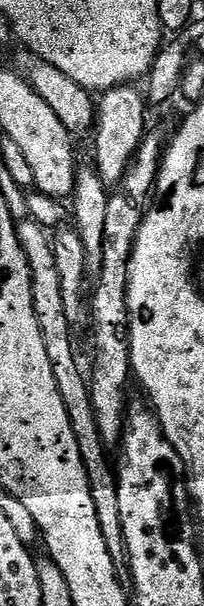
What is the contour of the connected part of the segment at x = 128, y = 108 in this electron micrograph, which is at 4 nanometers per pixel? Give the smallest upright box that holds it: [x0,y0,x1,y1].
[93,85,147,188]

